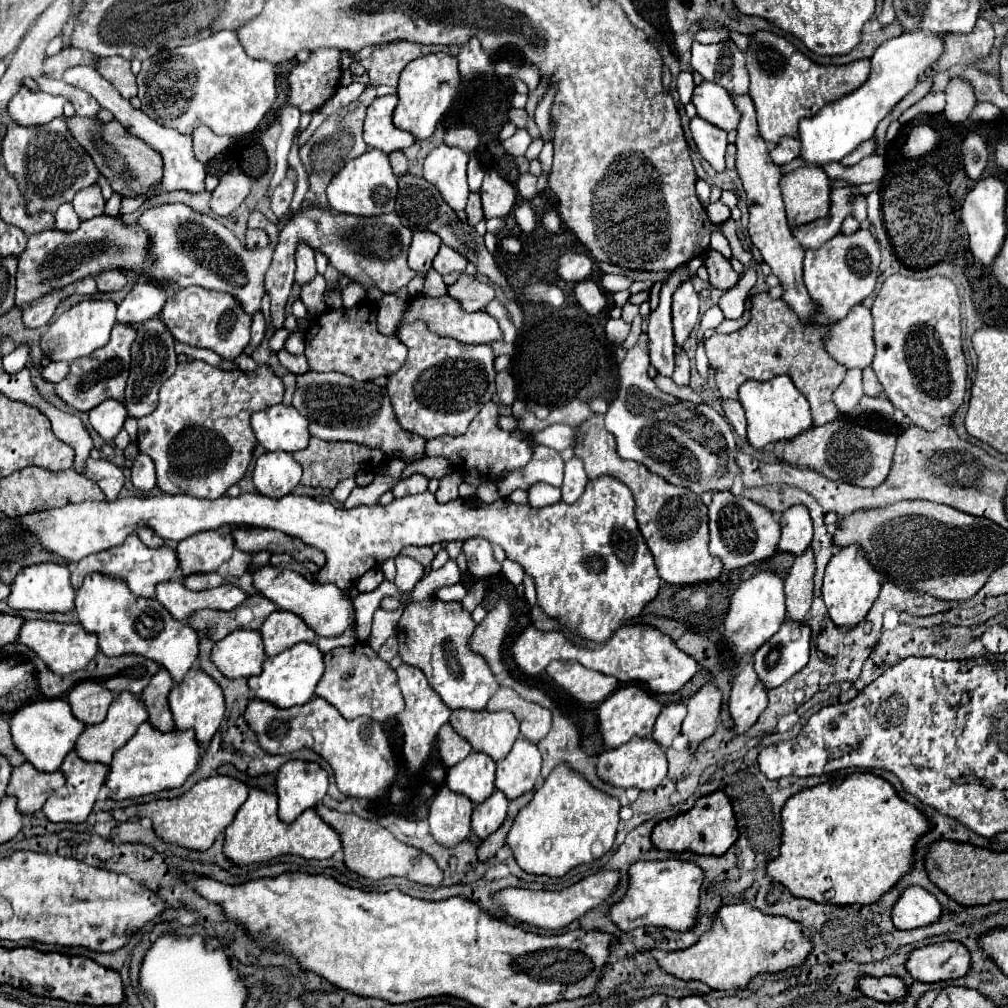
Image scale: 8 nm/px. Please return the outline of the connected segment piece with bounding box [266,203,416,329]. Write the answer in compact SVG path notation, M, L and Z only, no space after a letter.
M312 203L310 209L300 209L280 231L280 239L272 257L272 263L266 271L266 293L270 295L272 319L278 325L284 323L286 303L294 283L294 255L300 243L324 253L328 261L352 281L360 283L364 289L376 287L382 293L396 293L406 287L416 273L408 267L408 247L412 241L412 231L400 223L400 217L392 211L388 215L376 215L372 219L364 219L360 215L338 215L332 209L322 209Z

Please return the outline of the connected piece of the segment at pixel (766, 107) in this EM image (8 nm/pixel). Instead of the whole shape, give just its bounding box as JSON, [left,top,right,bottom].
[746,31,870,143]

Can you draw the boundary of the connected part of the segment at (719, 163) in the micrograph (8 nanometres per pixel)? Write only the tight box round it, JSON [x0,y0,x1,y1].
[690,117,728,171]

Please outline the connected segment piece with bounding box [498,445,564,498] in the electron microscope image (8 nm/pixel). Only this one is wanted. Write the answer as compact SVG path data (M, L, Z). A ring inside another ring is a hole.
M538 445L524 471L512 471L512 475L508 475L498 485L498 492L501 498L507 498L514 490L528 491L534 483L540 483L540 481L560 487L562 477L564 477L564 461L560 453L550 447Z

